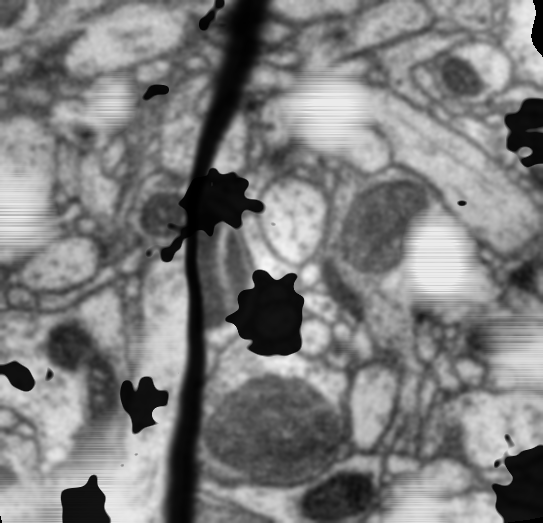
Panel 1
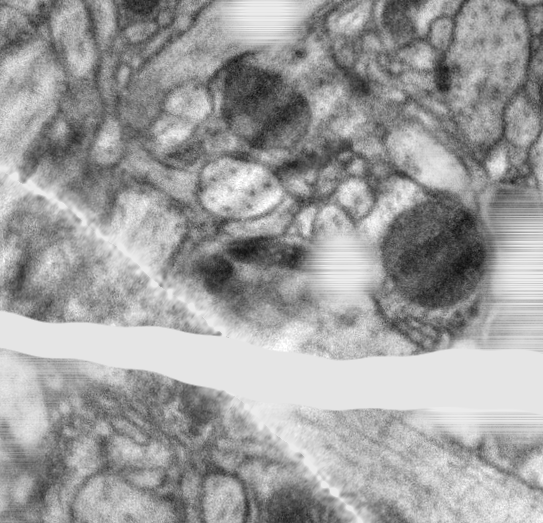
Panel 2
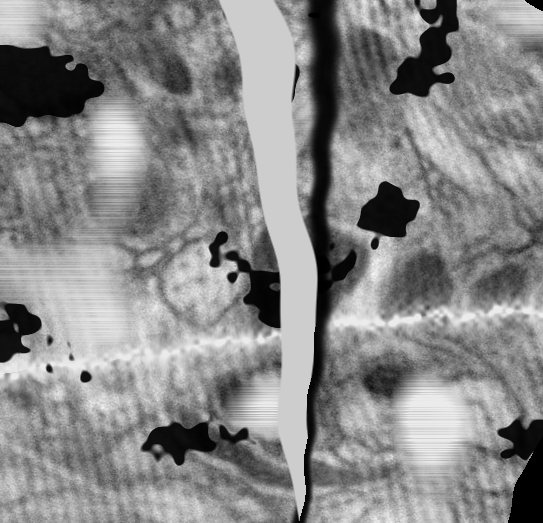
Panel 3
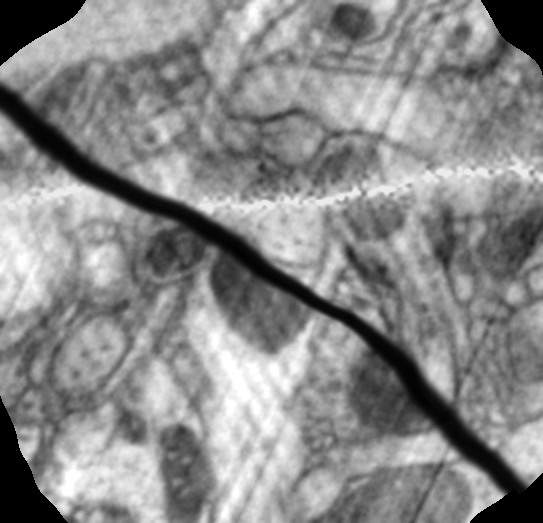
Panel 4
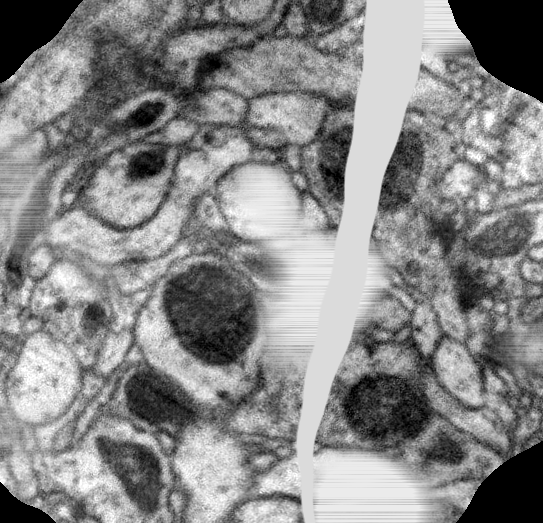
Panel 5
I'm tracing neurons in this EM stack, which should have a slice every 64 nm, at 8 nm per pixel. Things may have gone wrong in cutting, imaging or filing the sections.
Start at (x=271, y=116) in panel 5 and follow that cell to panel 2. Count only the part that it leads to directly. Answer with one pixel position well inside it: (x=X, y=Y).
(x=192, y=102)

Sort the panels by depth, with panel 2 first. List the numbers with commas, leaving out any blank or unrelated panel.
2, 1, 4, 5, 3

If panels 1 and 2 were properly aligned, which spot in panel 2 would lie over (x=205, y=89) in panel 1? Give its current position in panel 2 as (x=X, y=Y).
(x=84, y=305)

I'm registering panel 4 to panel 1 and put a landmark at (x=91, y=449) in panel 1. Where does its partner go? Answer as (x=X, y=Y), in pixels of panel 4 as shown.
(x=184, y=507)

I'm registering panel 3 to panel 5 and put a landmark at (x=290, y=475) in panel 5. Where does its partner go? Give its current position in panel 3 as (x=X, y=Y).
(x=454, y=160)

